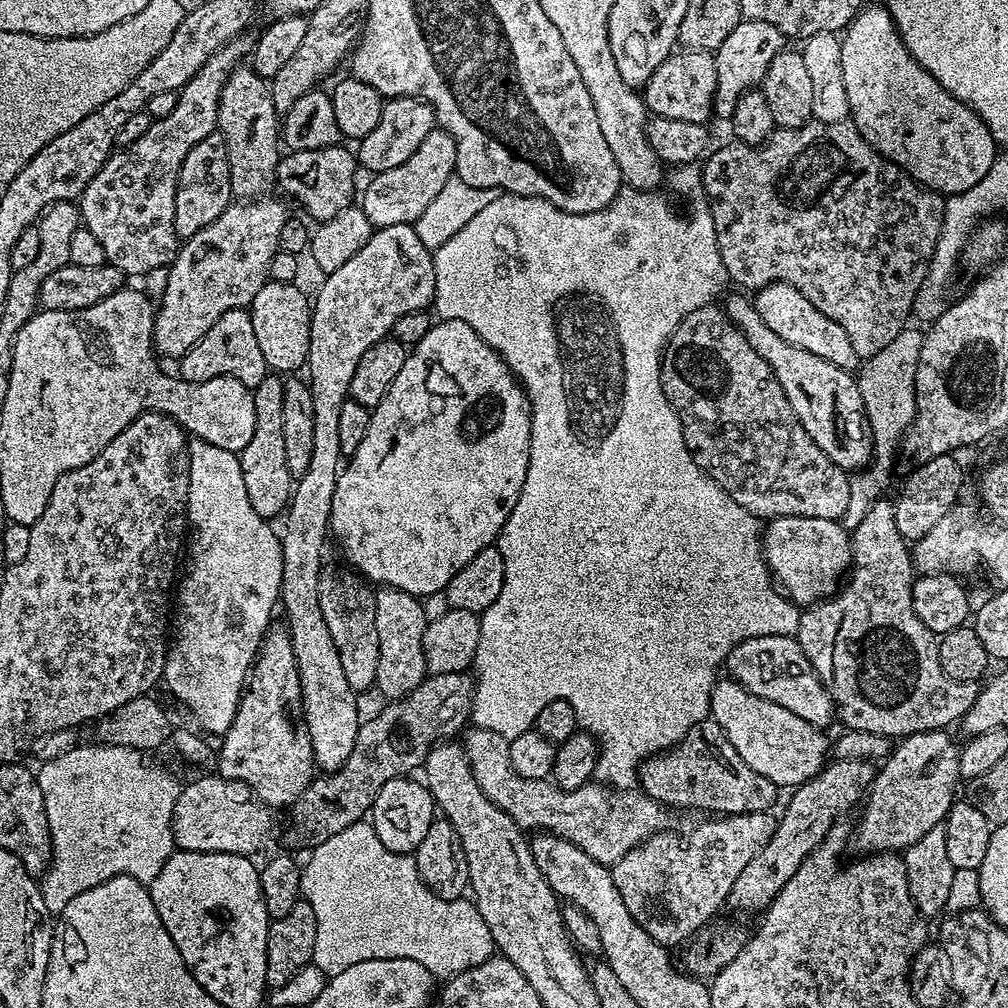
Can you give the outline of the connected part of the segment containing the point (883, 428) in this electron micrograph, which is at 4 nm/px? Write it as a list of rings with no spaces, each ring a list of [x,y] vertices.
[[[905,327],[904,331],[898,334],[898,338],[894,338],[894,342],[890,342],[890,346],[886,346],[886,350],[882,350],[878,354],[871,356],[863,365],[864,369],[861,367],[858,372],[862,402],[868,415],[868,424],[872,428],[872,443],[875,445],[875,448],[874,463],[871,465],[871,468],[873,467],[872,476],[860,476],[864,474],[856,474],[851,477],[850,506],[844,515],[844,520],[849,529],[856,528],[858,522],[862,522],[862,518],[866,518],[866,514],[872,508],[873,504],[881,499],[882,492],[880,492],[880,488],[884,488],[888,484],[888,475],[892,472],[892,459],[896,456],[896,448],[898,452],[904,433],[907,432],[912,424],[912,419],[916,417],[916,363],[924,345],[924,336],[918,329],[912,327]]]

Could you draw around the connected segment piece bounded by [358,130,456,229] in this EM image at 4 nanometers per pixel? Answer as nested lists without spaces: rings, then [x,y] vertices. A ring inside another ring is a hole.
[[[433,130],[426,134],[426,142],[402,162],[402,166],[394,166],[394,170],[375,173],[368,185],[363,185],[362,195],[359,197],[359,207],[364,209],[366,218],[370,218],[373,229],[399,224],[415,225],[417,218],[434,202],[438,190],[446,186],[446,182],[456,170],[456,147],[454,138],[449,132]]]

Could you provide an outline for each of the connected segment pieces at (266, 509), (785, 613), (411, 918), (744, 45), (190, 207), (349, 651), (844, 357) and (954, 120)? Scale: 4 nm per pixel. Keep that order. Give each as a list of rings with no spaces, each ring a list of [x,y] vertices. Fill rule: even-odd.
[[[269,374],[262,378],[257,388],[252,389],[254,398],[254,435],[238,455],[242,466],[242,479],[246,481],[246,494],[254,514],[271,521],[287,509],[292,499],[294,478],[286,462],[286,445],[282,438],[282,404],[284,402],[284,380],[279,375]]]
[[[691,162],[673,167],[669,172],[672,173],[670,173],[669,176],[667,173],[666,184],[668,180],[669,186],[680,196],[689,196],[692,200],[697,199],[688,208],[688,221],[684,221],[682,217],[676,216],[675,210],[659,196],[659,191],[645,190],[642,188],[621,187],[620,193],[618,193],[605,208],[597,212],[591,212],[590,214],[570,214],[569,212],[563,212],[558,206],[551,204],[549,200],[543,200],[537,196],[498,194],[494,198],[494,202],[490,202],[490,206],[485,206],[483,210],[478,210],[478,214],[474,214],[474,218],[470,218],[470,222],[466,222],[466,226],[462,226],[462,230],[458,230],[458,234],[454,234],[454,238],[450,238],[450,242],[446,242],[441,248],[435,249],[432,257],[432,261],[434,262],[434,274],[436,275],[434,309],[436,308],[438,315],[436,312],[435,315],[439,317],[440,320],[466,322],[466,326],[473,328],[475,332],[502,357],[508,369],[510,369],[510,371],[516,375],[516,379],[523,384],[524,393],[528,396],[528,404],[532,407],[530,466],[526,470],[526,482],[522,482],[522,494],[518,494],[514,510],[510,514],[510,518],[506,518],[504,529],[502,529],[498,537],[498,547],[502,554],[502,562],[506,562],[506,578],[502,586],[502,594],[498,594],[494,606],[490,606],[486,611],[479,613],[480,633],[478,634],[478,650],[476,651],[474,661],[476,693],[474,694],[471,723],[478,728],[494,730],[510,741],[518,734],[529,731],[529,729],[535,725],[536,719],[538,718],[538,710],[542,710],[542,706],[546,706],[546,702],[554,702],[555,700],[570,702],[570,706],[574,706],[574,710],[576,711],[577,725],[579,725],[583,731],[590,732],[592,737],[595,738],[596,743],[600,745],[600,757],[596,763],[595,779],[599,781],[601,785],[607,786],[612,790],[635,789],[638,784],[638,773],[642,760],[646,760],[648,757],[657,755],[667,749],[675,748],[681,738],[684,737],[693,726],[698,722],[709,719],[712,711],[712,707],[710,706],[712,686],[718,679],[716,667],[718,667],[719,664],[721,667],[721,665],[727,661],[730,650],[734,645],[741,644],[743,640],[758,638],[759,636],[795,637],[798,626],[800,625],[801,609],[793,604],[787,595],[781,594],[778,591],[777,585],[769,573],[768,564],[764,560],[761,521],[750,515],[746,510],[742,510],[742,506],[738,506],[738,502],[731,500],[730,497],[696,465],[684,441],[678,414],[672,409],[670,402],[666,398],[666,394],[662,390],[662,382],[660,381],[660,357],[665,344],[668,343],[669,338],[672,336],[673,330],[678,326],[678,322],[682,322],[682,318],[686,318],[686,314],[698,310],[702,305],[713,303],[713,301],[717,299],[715,296],[718,295],[724,287],[729,287],[730,284],[728,271],[722,262],[722,254],[718,250],[718,238],[714,234],[714,220],[708,209],[708,201],[701,198],[701,169],[697,167],[695,163]]]
[[[359,822],[346,827],[340,834],[313,847],[310,854],[312,857],[308,865],[303,865],[300,874],[300,890],[303,899],[310,902],[318,922],[312,964],[318,971],[325,972],[325,977],[342,974],[342,970],[350,970],[350,966],[358,962],[410,958],[422,962],[434,978],[451,978],[494,956],[492,935],[486,922],[482,922],[482,914],[478,914],[475,903],[468,898],[438,898],[422,882],[415,859],[402,852],[386,850],[371,823]]]
[[[741,19],[740,24],[730,30],[726,42],[714,49],[718,82],[712,99],[713,113],[717,117],[720,115],[724,122],[731,121],[740,95],[755,89],[763,81],[770,62],[774,62],[774,58],[779,52],[785,51],[785,48],[786,37],[777,28],[770,26],[770,22]]]
[[[217,130],[202,138],[202,142],[198,142],[198,146],[186,154],[186,162],[182,162],[174,194],[174,230],[177,237],[187,238],[198,234],[198,230],[206,230],[206,226],[210,226],[218,214],[226,211],[233,200],[230,158],[224,136]]]
[[[325,571],[321,575],[322,618],[326,618],[330,638],[334,638],[334,646],[338,646],[338,658],[342,661],[346,682],[350,682],[357,694],[364,694],[368,687],[371,689],[375,685],[378,670],[378,626],[374,626],[376,594],[355,571],[347,571]]]
[[[774,282],[765,288],[755,289],[754,303],[758,318],[762,318],[762,322],[766,322],[766,326],[770,326],[770,330],[774,330],[782,342],[790,342],[790,346],[802,346],[802,350],[810,350],[810,354],[818,354],[818,358],[826,358],[826,362],[834,362],[834,366],[839,368],[852,370],[857,367],[858,358],[846,330],[842,330],[838,322],[826,318],[826,314],[814,307],[801,292],[794,290],[794,286],[786,282]]]
[[[865,6],[861,8],[856,13],[856,17],[852,19],[851,24],[844,29],[840,45],[842,46],[842,82],[846,82],[846,98],[850,102],[848,114],[852,123],[856,125],[858,131],[862,134],[862,138],[866,138],[866,142],[870,142],[872,148],[876,149],[884,159],[894,162],[901,170],[907,172],[917,184],[925,188],[930,188],[933,192],[939,192],[945,197],[970,190],[970,186],[974,186],[974,182],[982,182],[982,174],[986,174],[986,170],[990,170],[990,166],[996,161],[998,155],[998,145],[995,138],[993,138],[990,130],[981,122],[980,115],[974,109],[967,108],[961,100],[950,95],[909,54],[908,47],[904,44],[904,39],[900,37],[900,33],[896,30],[896,24],[892,21],[892,16],[889,15],[885,8],[882,6],[876,6],[876,8]]]

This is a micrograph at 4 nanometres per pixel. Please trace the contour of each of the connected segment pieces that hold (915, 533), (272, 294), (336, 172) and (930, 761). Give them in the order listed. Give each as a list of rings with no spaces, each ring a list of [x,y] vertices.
[[[949,454],[930,458],[925,464],[915,465],[900,492],[900,497],[895,497],[894,522],[898,522],[898,534],[902,534],[909,542],[921,540],[942,518],[946,518],[953,511],[956,499],[960,496],[960,487],[964,484],[964,472],[956,461],[955,455]]]
[[[269,279],[268,283],[262,286],[262,290],[258,290],[258,294],[254,294],[250,305],[250,311],[252,314],[252,321],[254,322],[254,335],[258,338],[258,347],[262,349],[262,358],[266,358],[269,369],[276,374],[296,374],[296,372],[305,367],[308,362],[308,351],[310,350],[310,330],[312,329],[312,304],[310,303],[310,296],[307,296],[302,289],[299,288],[299,283],[293,282],[287,284],[286,282],[278,282],[274,279]]]
[[[344,147],[302,150],[281,155],[280,165],[276,167],[276,184],[285,192],[285,197],[293,196],[300,203],[313,221],[329,220],[334,218],[334,214],[342,214],[342,210],[353,207],[354,197],[358,192],[358,160],[353,149],[351,152]]]
[[[937,730],[935,732],[919,732],[913,736],[905,736],[893,747],[891,756],[887,760],[883,761],[879,765],[878,771],[875,773],[874,779],[867,789],[866,792],[866,802],[868,800],[868,805],[864,808],[864,817],[860,820],[860,825],[854,828],[854,844],[861,848],[861,853],[864,854],[875,854],[877,852],[895,852],[899,853],[901,850],[905,850],[908,847],[914,846],[918,838],[922,838],[927,831],[930,831],[934,826],[944,823],[944,818],[947,816],[949,810],[951,810],[954,803],[954,797],[957,795],[956,792],[956,780],[961,779],[960,775],[960,748],[958,744],[948,737],[949,733],[944,730]]]

